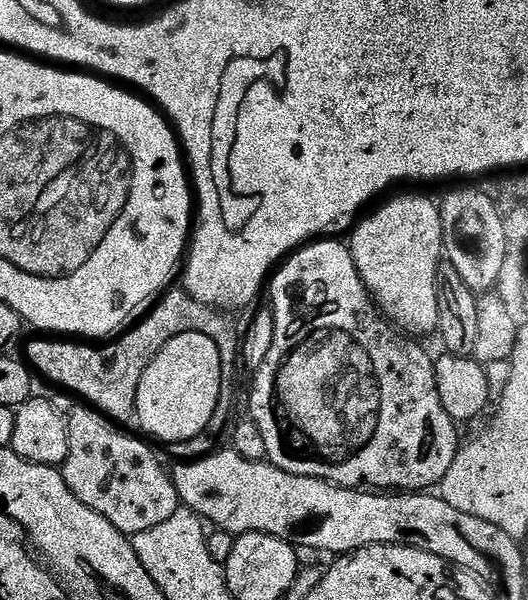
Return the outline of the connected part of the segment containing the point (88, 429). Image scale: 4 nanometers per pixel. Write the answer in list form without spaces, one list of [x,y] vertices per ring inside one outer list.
[[[78,405],[68,411],[68,457],[60,470],[68,489],[88,509],[96,509],[100,517],[112,521],[120,533],[132,537],[144,529],[156,529],[168,521],[180,506],[177,487],[171,472],[162,468],[145,438],[119,429],[101,411],[89,405]]]

